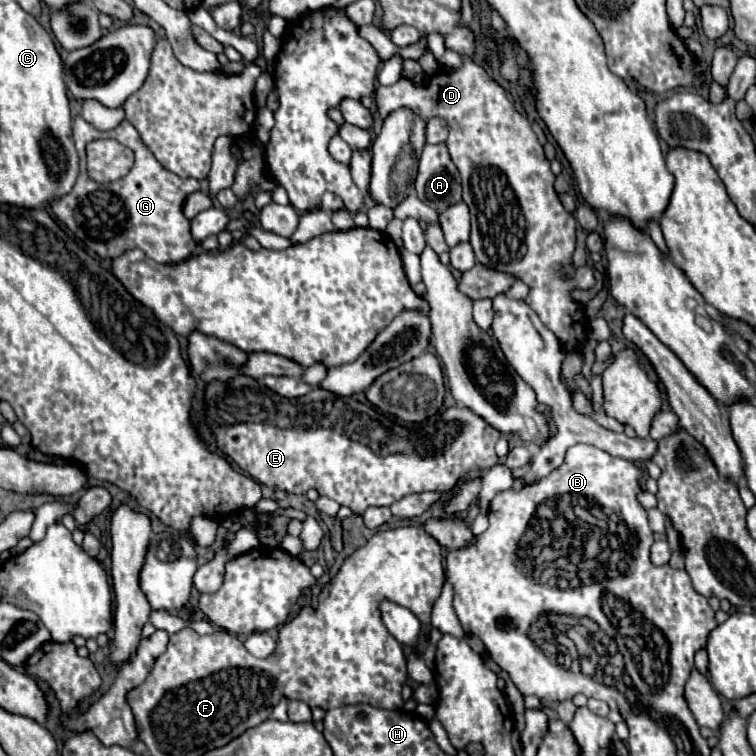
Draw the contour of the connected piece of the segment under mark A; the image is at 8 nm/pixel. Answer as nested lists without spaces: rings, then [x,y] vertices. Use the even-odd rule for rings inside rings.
[[[444,144],[424,146],[416,174],[416,192],[424,204],[440,214],[446,210],[446,206],[462,200],[460,174]]]

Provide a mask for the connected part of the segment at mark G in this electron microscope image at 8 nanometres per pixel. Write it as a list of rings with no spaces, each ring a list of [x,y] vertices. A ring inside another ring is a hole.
[[[76,116],[72,126],[72,138],[80,156],[80,174],[68,194],[52,200],[54,216],[102,258],[112,260],[132,248],[142,250],[150,260],[160,264],[178,264],[190,258],[196,244],[190,236],[190,220],[184,216],[182,206],[188,194],[200,190],[198,180],[180,178],[174,172],[166,170],[142,142],[138,130],[126,120],[114,130],[100,132],[82,116]],[[98,138],[114,138],[136,154],[134,166],[124,178],[110,184],[90,182],[86,174],[84,146],[90,140]]]

